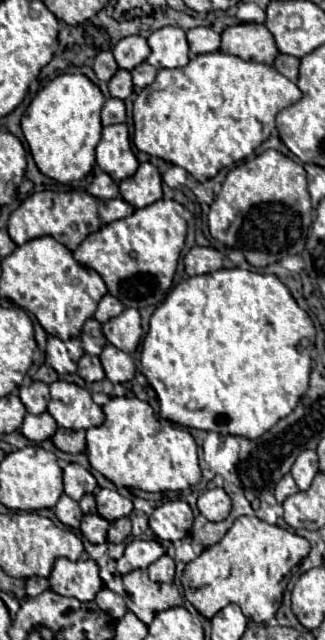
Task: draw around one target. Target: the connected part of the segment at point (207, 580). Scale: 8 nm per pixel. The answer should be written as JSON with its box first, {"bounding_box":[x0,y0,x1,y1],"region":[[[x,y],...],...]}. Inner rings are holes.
{"bounding_box":[181,516,309,624],"region":[[[241,516],[221,542],[205,548],[199,558],[185,566],[181,576],[185,598],[209,620],[227,604],[237,604],[247,618],[263,624],[271,620],[281,606],[285,576],[299,566],[307,554],[309,542],[295,532],[267,524],[255,516]]]}

